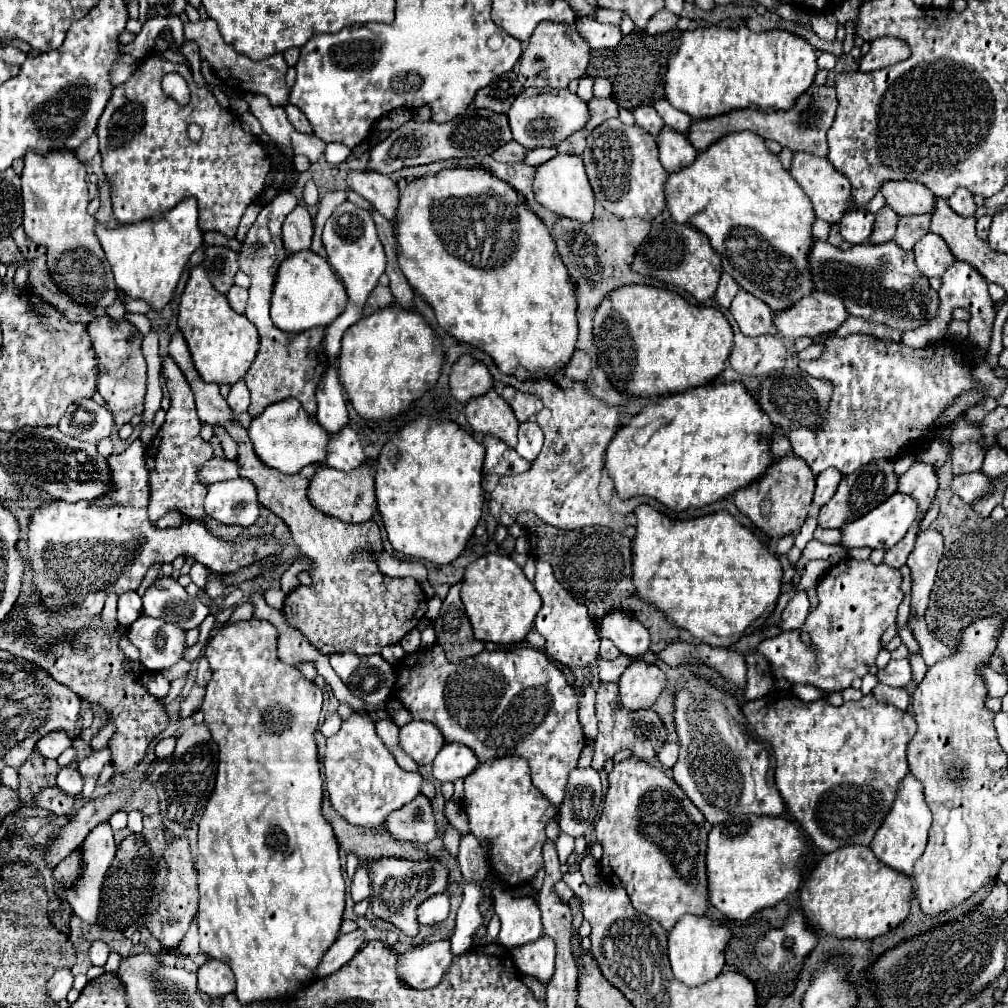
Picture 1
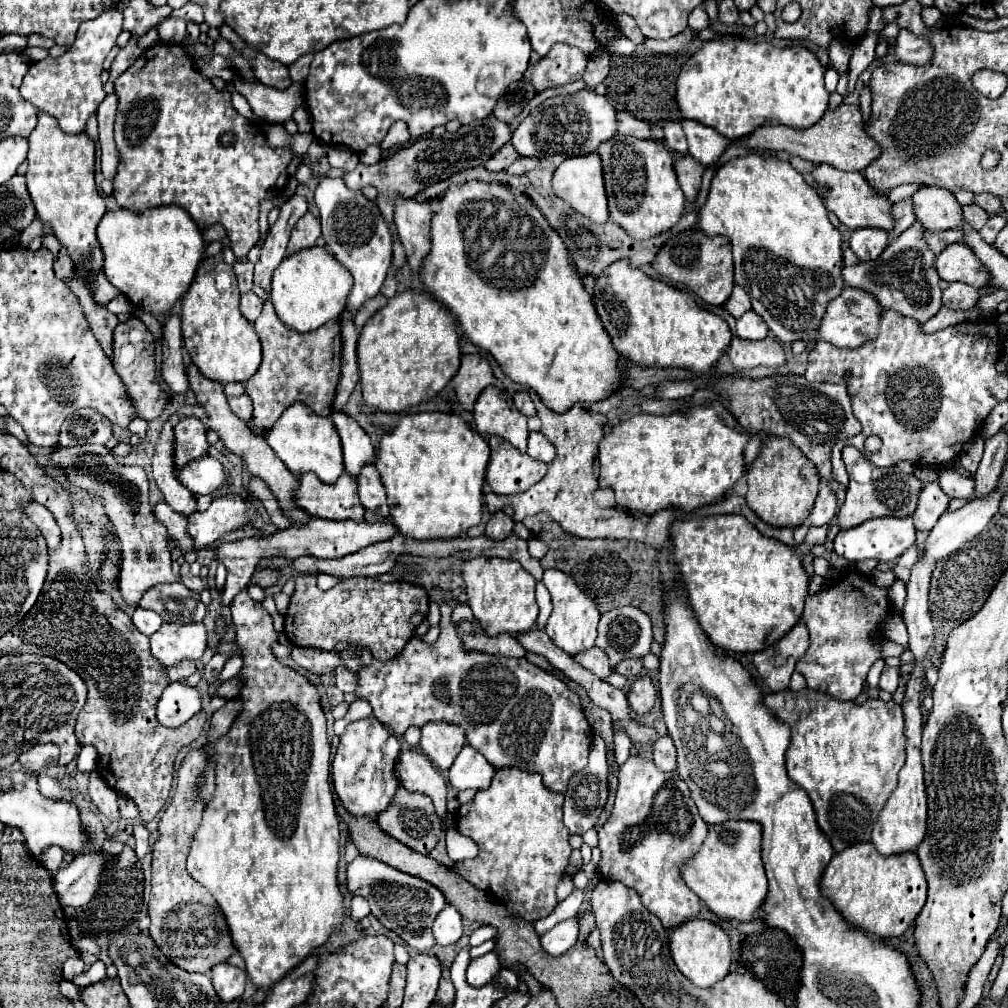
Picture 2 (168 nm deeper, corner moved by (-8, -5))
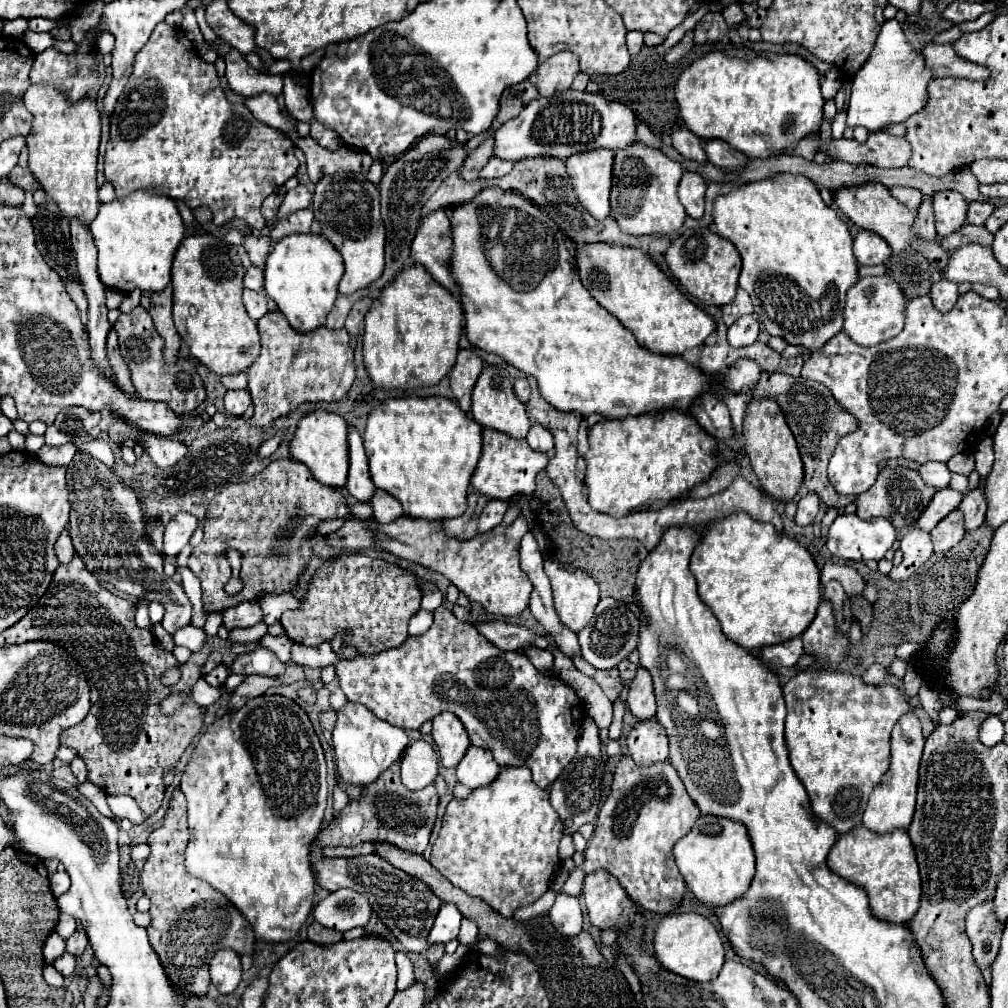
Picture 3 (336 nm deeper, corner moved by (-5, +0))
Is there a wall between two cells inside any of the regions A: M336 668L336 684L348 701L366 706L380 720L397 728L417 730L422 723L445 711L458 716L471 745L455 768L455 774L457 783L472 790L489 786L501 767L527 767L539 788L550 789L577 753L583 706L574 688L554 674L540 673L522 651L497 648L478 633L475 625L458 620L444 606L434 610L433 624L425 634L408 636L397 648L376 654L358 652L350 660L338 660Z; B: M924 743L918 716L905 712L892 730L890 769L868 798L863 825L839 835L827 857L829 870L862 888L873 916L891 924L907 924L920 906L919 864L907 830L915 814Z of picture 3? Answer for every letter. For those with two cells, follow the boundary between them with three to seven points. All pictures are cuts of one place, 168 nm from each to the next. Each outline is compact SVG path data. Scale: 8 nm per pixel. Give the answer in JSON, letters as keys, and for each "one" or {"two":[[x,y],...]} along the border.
{"A":{"two":[[471,745],[479,745],[486,749],[500,767]]},"B":{"two":[[863,824],[875,833],[883,835],[893,830],[906,830]]}}

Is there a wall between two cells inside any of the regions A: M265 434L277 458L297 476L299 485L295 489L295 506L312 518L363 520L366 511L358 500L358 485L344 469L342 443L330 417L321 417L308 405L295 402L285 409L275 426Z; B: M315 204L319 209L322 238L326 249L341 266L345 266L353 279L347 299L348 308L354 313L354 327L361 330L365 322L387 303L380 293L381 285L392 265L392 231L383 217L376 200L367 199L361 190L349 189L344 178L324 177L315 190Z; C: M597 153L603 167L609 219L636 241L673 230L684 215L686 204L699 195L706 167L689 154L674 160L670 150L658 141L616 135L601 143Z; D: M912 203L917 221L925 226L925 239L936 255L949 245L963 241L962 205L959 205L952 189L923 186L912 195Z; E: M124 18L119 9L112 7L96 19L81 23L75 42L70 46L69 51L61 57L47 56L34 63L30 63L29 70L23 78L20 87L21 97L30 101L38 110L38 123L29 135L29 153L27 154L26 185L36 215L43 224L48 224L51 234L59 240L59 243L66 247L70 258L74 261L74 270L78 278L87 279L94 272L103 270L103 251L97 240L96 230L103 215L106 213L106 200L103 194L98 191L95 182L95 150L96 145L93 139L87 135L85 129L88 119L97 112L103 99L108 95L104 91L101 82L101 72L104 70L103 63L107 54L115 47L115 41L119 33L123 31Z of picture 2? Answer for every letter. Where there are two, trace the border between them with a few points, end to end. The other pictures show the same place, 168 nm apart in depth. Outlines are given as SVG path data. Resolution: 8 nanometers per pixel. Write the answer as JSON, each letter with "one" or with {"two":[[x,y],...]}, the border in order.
{"A":{"two":[[346,472],[332,483],[325,482],[310,471],[296,475]]},"B":{"two":[[379,293],[369,298],[355,313]]},"C":{"two":[[674,160],[674,173],[684,199],[687,202]]},"D":{"two":[[960,228],[939,231],[926,230]]},"E":{"two":[[38,112],[42,110],[48,113],[65,133],[77,134],[84,132]]}}

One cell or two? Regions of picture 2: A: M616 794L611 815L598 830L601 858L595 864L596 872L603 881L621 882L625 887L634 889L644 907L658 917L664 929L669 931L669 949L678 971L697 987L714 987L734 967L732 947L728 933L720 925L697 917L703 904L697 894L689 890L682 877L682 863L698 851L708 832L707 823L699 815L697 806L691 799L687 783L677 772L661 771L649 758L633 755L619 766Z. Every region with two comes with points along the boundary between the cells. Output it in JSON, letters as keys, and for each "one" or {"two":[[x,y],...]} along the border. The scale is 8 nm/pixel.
{"A":{"two":[[697,918],[685,920],[669,931]]}}

